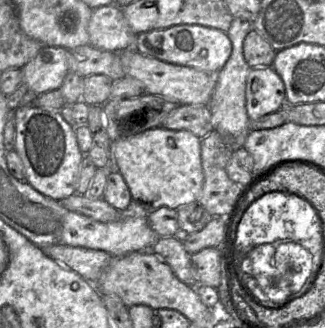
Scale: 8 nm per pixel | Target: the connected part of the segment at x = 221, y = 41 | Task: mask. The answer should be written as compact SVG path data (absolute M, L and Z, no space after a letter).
M197 24L173 25L137 34L133 47L143 55L214 75L225 65L232 51L226 32Z

